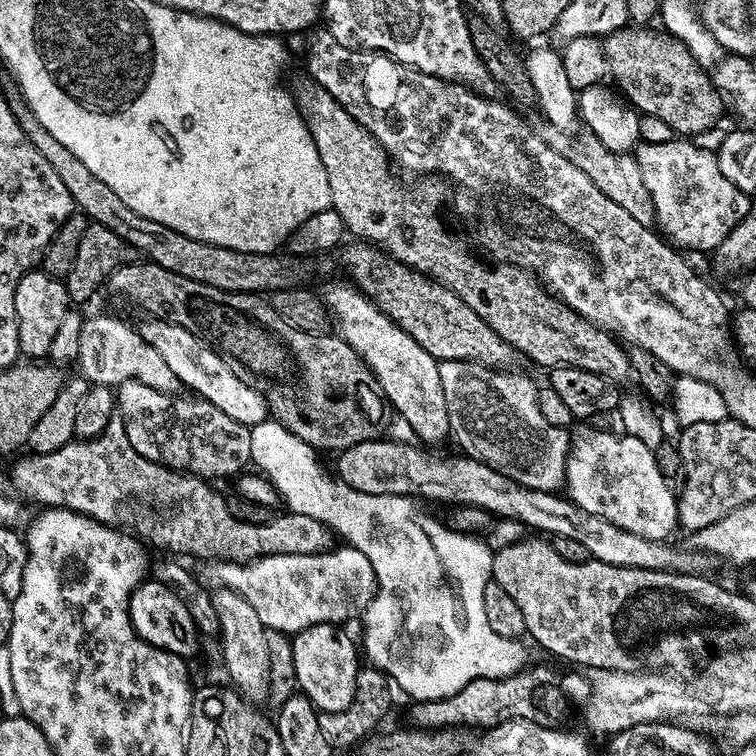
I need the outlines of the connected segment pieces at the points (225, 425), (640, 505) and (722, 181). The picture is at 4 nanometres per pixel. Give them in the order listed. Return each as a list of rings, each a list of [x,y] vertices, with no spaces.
[[[137,380],[122,382],[115,389],[115,394],[118,414],[126,426],[126,438],[130,438],[130,446],[134,446],[134,450],[142,458],[150,458],[150,462],[158,462],[174,472],[189,472],[191,476],[232,478],[245,471],[244,460],[245,464],[251,461],[249,425],[234,422],[230,414],[222,414],[222,410],[218,410],[210,402],[192,394],[154,390],[154,386],[146,386]]]
[[[580,432],[575,433],[568,450],[568,465],[564,471],[567,499],[586,506],[592,516],[606,518],[606,522],[614,522],[622,530],[630,530],[630,534],[638,534],[642,538],[659,540],[669,539],[668,535],[678,528],[678,496],[670,485],[664,481],[660,473],[660,464],[656,461],[657,453],[648,448],[638,438],[627,434],[615,436],[612,432]]]
[[[673,138],[661,144],[641,143],[635,149],[634,155],[656,211],[659,231],[663,239],[677,249],[689,248],[692,252],[711,253],[727,238],[730,230],[734,230],[734,226],[738,226],[748,217],[749,193],[738,190],[734,182],[726,182],[726,178],[722,178],[722,170],[718,170],[715,151],[707,152],[688,138]]]

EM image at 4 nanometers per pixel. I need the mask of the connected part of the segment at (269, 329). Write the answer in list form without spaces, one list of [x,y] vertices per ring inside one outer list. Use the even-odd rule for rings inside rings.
[[[153,262],[127,264],[114,270],[106,281],[106,288],[114,295],[125,296],[130,303],[137,304],[142,311],[148,312],[144,314],[149,317],[171,320],[190,330],[190,334],[199,340],[205,340],[216,351],[218,358],[222,358],[222,362],[226,362],[226,366],[230,366],[230,370],[234,370],[234,374],[246,382],[246,386],[264,395],[271,419],[286,426],[290,434],[302,438],[302,442],[311,448],[325,448],[335,453],[358,442],[375,440],[381,435],[380,423],[384,420],[386,401],[379,391],[370,387],[370,373],[367,368],[358,367],[356,352],[339,337],[333,336],[320,344],[320,338],[315,333],[303,332],[290,326],[290,322],[286,322],[286,318],[282,318],[282,314],[278,314],[278,310],[274,310],[274,306],[270,306],[263,295],[218,290],[215,286],[183,277]]]

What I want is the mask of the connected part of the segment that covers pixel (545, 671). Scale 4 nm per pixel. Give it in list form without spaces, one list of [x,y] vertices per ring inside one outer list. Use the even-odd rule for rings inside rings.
[[[534,666],[521,669],[506,679],[475,679],[450,698],[415,701],[411,706],[409,720],[415,727],[445,728],[464,727],[473,730],[487,730],[502,722],[526,718],[534,714],[536,696],[550,685],[558,684],[557,672],[550,666]]]

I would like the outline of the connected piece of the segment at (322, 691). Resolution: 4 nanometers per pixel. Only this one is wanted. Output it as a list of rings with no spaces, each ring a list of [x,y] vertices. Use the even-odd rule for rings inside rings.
[[[315,624],[291,637],[294,674],[299,691],[312,703],[313,709],[324,714],[346,710],[356,697],[362,656],[358,651],[357,641],[355,644],[344,630],[338,624]]]

